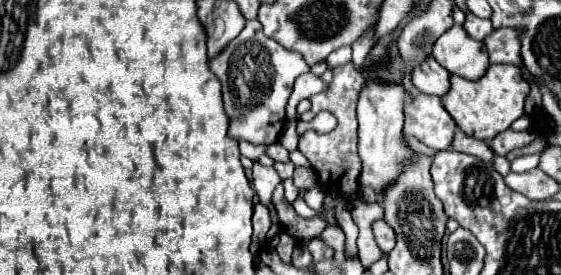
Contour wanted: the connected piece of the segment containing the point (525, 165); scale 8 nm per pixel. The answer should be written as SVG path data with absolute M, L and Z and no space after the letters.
M537 154L519 156L519 158L511 160L511 170L515 170L515 172L525 172L525 170L535 168L535 166L537 166Z

